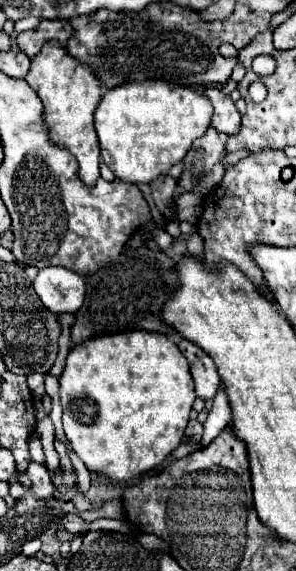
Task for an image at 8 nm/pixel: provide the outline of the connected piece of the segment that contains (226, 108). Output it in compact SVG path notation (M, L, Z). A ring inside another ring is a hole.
M207 87L205 89L205 95L209 97L209 101L213 103L213 119L211 119L211 125L219 131L219 133L225 133L225 135L237 135L239 127L241 127L241 115L239 111L235 109L235 103L231 101L231 97L223 95L219 89L215 87Z

